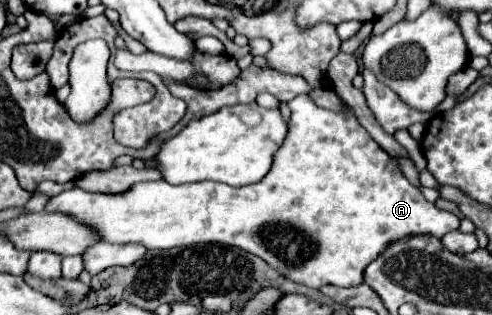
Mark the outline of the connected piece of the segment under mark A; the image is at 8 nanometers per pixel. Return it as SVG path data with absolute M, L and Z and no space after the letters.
M297 95L289 101L289 109L289 135L281 151L277 151L273 171L269 171L261 183L239 189L219 181L189 185L169 185L167 181L137 183L137 187L125 191L125 195L97 195L75 187L51 197L45 211L71 213L81 219L81 223L95 227L101 239L109 243L133 241L145 243L149 249L189 247L195 243L235 245L261 257L283 277L313 289L323 285L361 285L365 267L381 257L393 241L411 235L433 235L441 239L445 233L459 229L459 217L429 203L421 191L407 181L399 165L367 135L367 129L349 107L345 107L345 111L331 111L315 105L309 95Z

